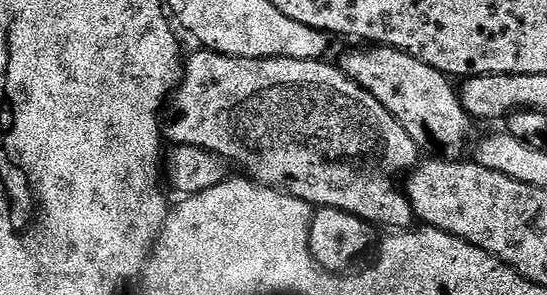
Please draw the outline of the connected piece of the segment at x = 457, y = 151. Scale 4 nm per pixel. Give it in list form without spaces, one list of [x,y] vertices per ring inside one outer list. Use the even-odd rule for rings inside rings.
[[[359,47],[337,61],[338,68],[353,83],[357,83],[385,111],[389,111],[409,131],[413,143],[417,143],[424,154],[439,159],[459,159],[464,156],[467,136],[471,133],[473,118],[465,111],[452,78],[447,74],[421,63],[402,49],[386,47]]]

